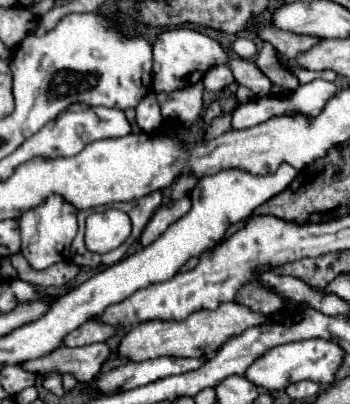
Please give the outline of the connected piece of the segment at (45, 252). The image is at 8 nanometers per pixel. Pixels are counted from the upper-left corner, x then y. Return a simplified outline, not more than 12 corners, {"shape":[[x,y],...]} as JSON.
{"shape":[[51,194],[19,218],[33,270],[63,262],[77,208]]}

